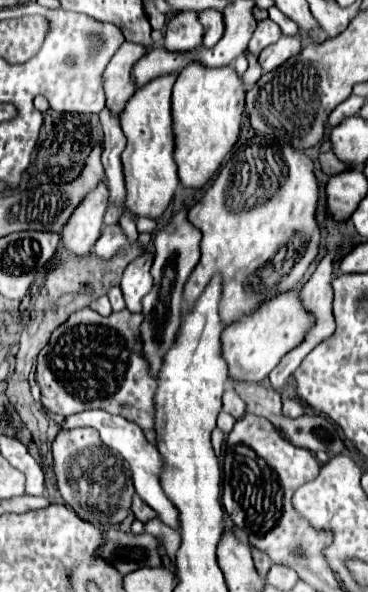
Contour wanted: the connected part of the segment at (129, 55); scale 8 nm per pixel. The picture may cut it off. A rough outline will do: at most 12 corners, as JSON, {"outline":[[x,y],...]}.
{"outline":[[125,42],[103,72],[111,116],[135,92],[131,68],[145,46]]}

